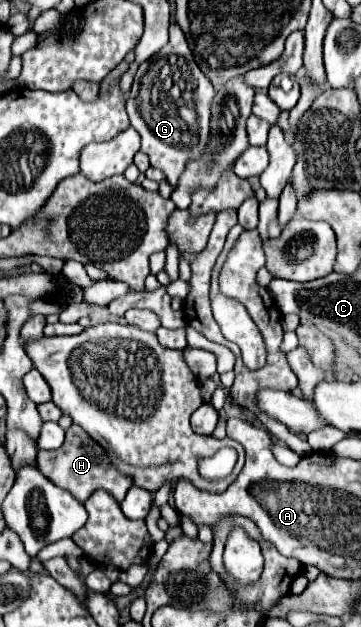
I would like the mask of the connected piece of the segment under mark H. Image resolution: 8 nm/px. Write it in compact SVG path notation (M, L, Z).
M71 424L71 428L65 432L65 442L63 442L61 448L57 448L57 450L39 450L37 468L53 484L57 484L59 488L69 490L79 502L85 502L99 488L107 490L117 502L121 502L125 498L127 490L133 484L133 480L129 476L119 474L111 466L105 450L77 424Z

